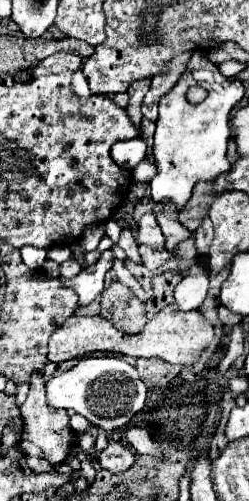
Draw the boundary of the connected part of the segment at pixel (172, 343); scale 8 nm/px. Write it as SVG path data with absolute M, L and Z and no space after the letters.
M175 305L163 307L153 319L147 321L141 333L125 333L117 329L109 319L95 315L95 317L69 317L51 337L49 341L49 361L61 363L91 351L113 351L133 357L161 357L175 365L193 365L199 353L211 343L213 339L213 325L201 317L199 311L181 311Z

